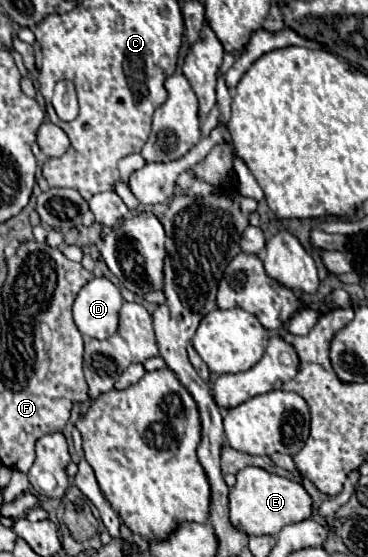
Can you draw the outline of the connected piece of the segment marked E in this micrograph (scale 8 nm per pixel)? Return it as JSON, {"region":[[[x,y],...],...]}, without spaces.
{"region":[[[245,467],[237,473],[237,483],[229,489],[229,519],[231,525],[249,537],[253,535],[277,535],[285,525],[309,519],[311,497],[301,483],[273,475],[259,467]]]}

